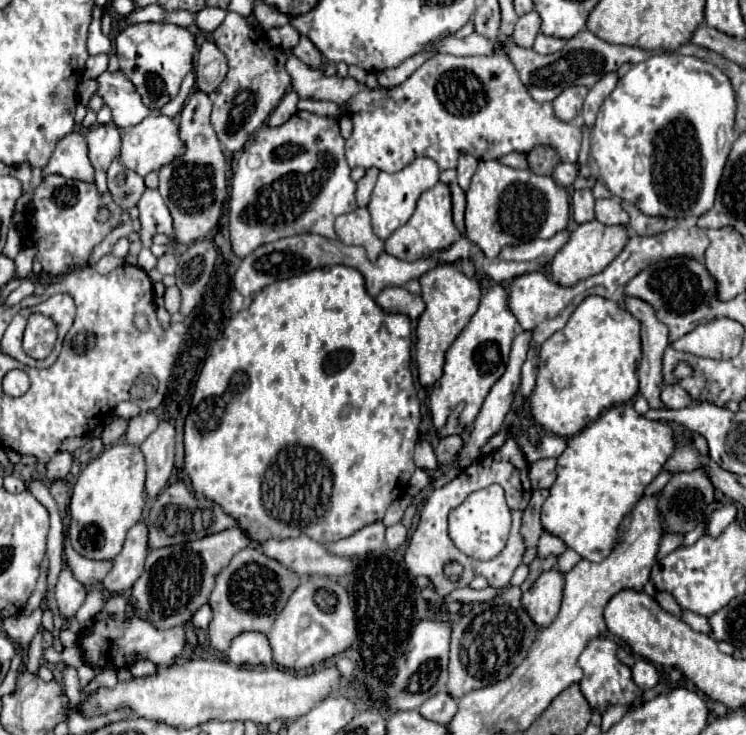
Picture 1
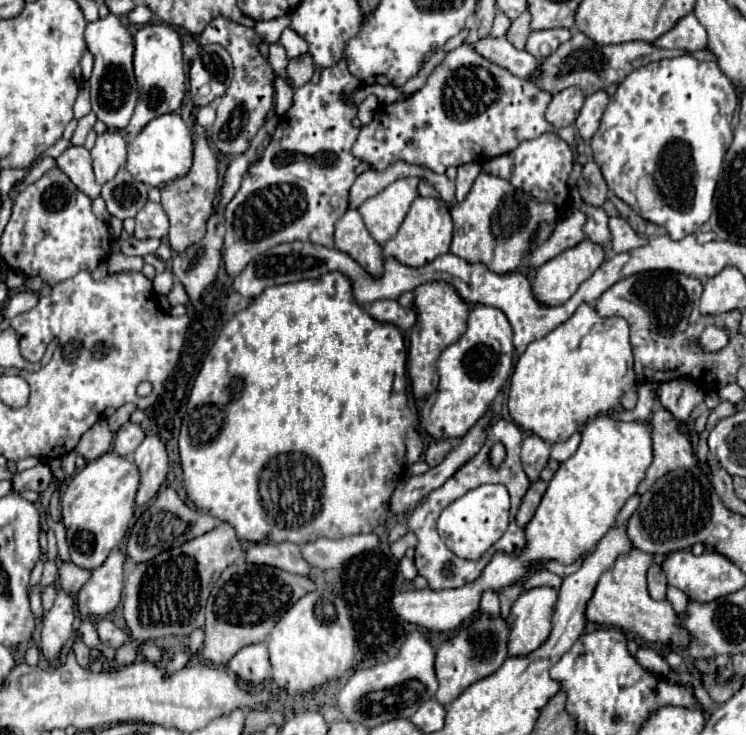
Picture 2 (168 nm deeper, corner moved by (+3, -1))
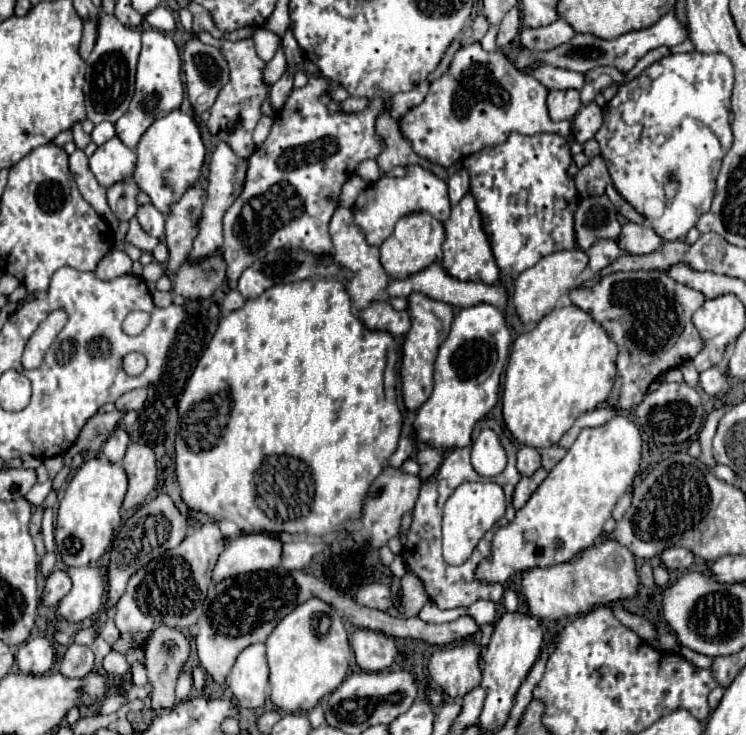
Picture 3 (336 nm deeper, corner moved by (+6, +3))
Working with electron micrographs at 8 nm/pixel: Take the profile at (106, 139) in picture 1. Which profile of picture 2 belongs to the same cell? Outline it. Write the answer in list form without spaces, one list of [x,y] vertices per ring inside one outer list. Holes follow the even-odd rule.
[[[107,130],[97,136],[97,142],[91,150],[91,158],[95,178],[99,184],[111,180],[117,174],[117,170],[125,164],[125,144],[127,140],[117,130]]]

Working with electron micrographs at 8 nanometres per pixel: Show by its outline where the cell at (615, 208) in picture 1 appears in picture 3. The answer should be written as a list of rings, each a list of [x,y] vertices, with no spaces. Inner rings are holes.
[[[624,224],[622,226],[622,252],[652,254],[662,248],[662,238],[650,228],[650,224]]]

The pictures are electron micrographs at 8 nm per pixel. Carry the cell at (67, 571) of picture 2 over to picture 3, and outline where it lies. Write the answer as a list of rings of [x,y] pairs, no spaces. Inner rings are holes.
[[[54,570],[46,578],[46,586],[42,592],[42,606],[56,606],[72,588],[70,576],[64,570]]]

